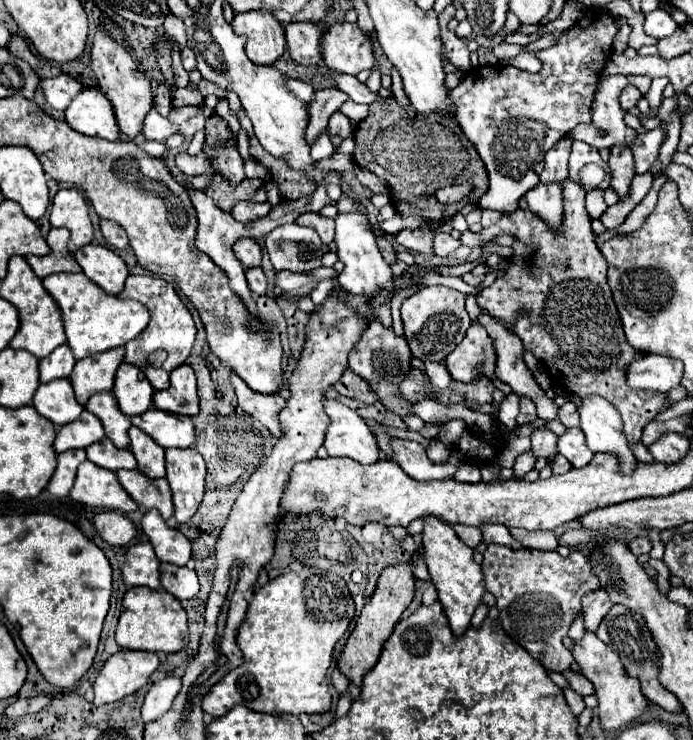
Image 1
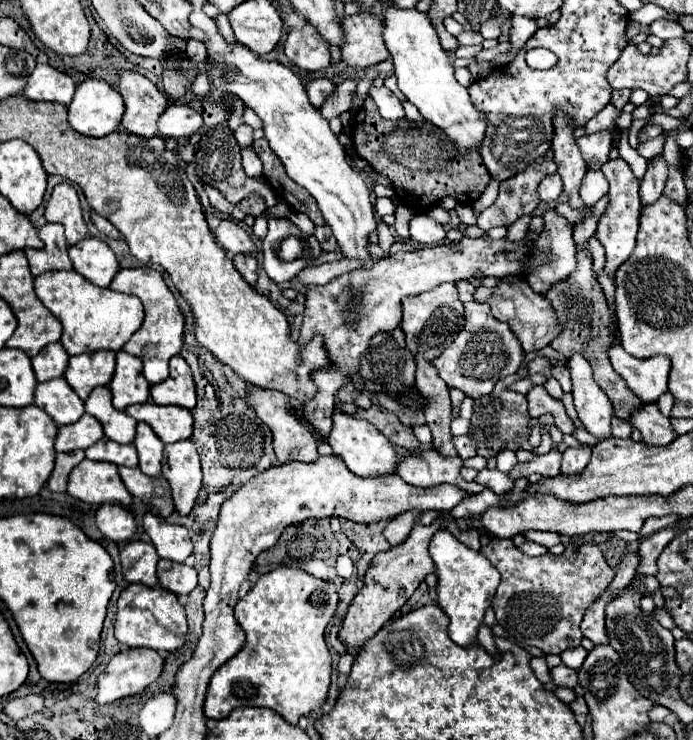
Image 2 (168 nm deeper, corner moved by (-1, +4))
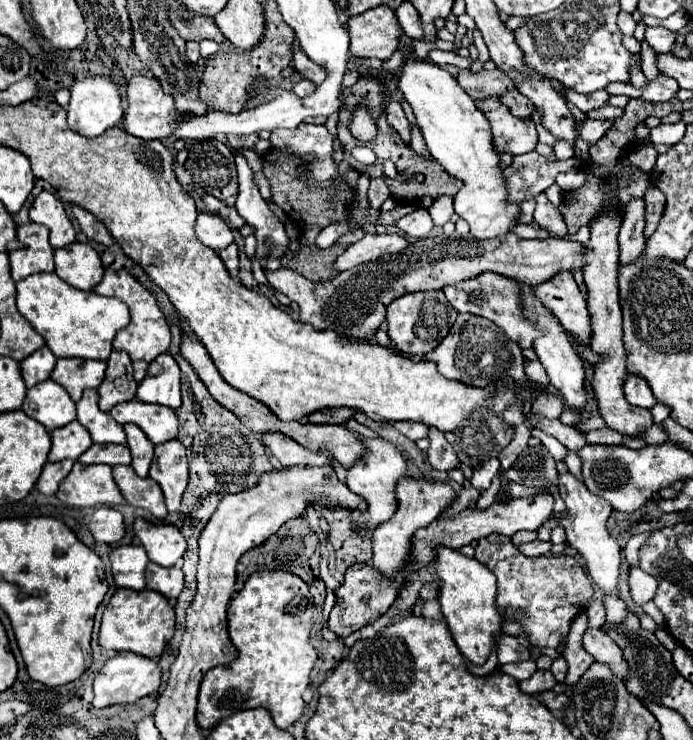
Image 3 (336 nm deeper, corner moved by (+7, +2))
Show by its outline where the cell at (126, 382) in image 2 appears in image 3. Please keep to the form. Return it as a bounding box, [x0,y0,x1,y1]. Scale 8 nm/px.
[98,351,138,411]

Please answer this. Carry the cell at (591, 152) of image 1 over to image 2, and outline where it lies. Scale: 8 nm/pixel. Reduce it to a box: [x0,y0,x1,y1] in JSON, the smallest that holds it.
[578,131,612,171]

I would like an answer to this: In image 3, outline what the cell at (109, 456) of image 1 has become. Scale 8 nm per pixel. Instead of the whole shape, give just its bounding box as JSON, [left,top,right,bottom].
[80,445,132,465]

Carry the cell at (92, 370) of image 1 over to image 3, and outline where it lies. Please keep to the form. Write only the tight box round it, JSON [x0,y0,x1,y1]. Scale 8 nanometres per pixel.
[50,359,106,401]

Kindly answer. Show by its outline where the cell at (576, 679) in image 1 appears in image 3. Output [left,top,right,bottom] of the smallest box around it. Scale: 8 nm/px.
[518,671,556,695]

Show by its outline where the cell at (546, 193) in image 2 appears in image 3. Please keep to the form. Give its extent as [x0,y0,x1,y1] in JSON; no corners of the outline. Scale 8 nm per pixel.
[534,193,568,237]

